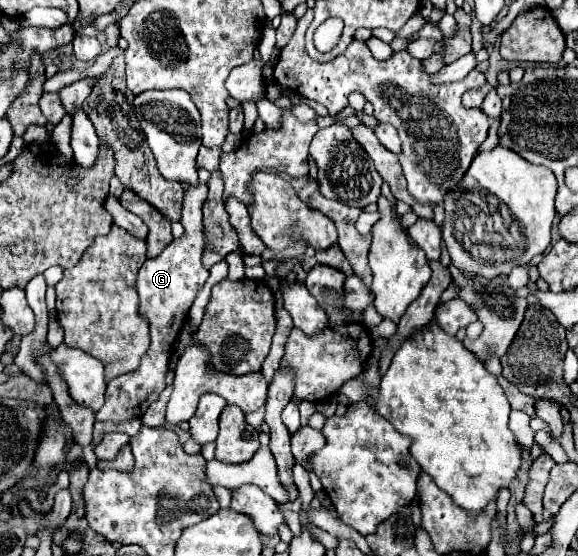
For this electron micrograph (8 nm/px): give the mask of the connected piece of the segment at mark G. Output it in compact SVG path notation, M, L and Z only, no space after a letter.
M205 183L191 185L185 191L183 217L181 217L181 225L185 229L183 237L173 239L163 249L161 255L147 259L137 273L137 291L139 291L139 299L141 299L139 311L149 321L151 345L149 345L149 351L143 355L141 365L135 371L119 375L117 379L111 379L107 383L105 405L101 407L101 411L95 413L97 421L123 423L123 421L137 419L149 409L149 405L153 401L157 401L157 397L165 389L171 343L175 343L177 335L181 333L185 319L187 319L187 313L189 313L189 307L193 305L193 299L197 297L199 289L205 285L205 281L209 277L209 271L201 263L201 251L205 247L203 225L201 225L203 211L201 209L203 209L205 199L207 199L207 185Z

